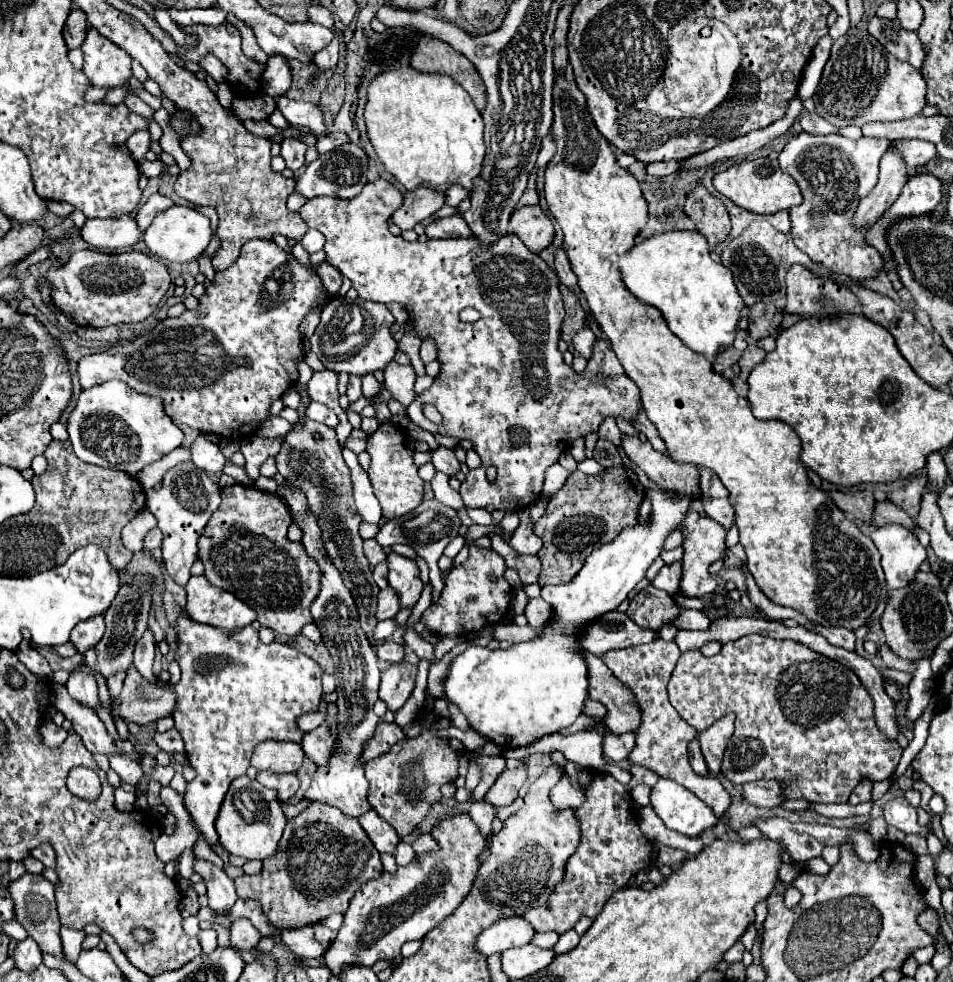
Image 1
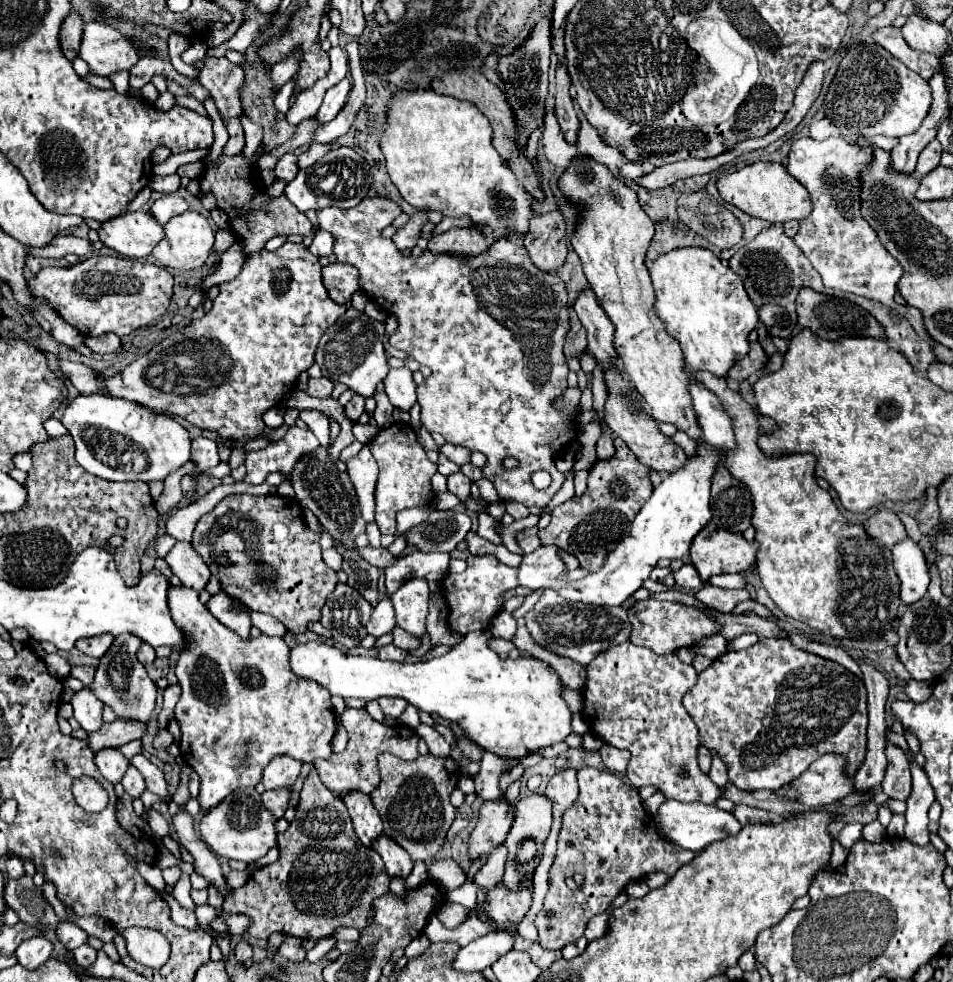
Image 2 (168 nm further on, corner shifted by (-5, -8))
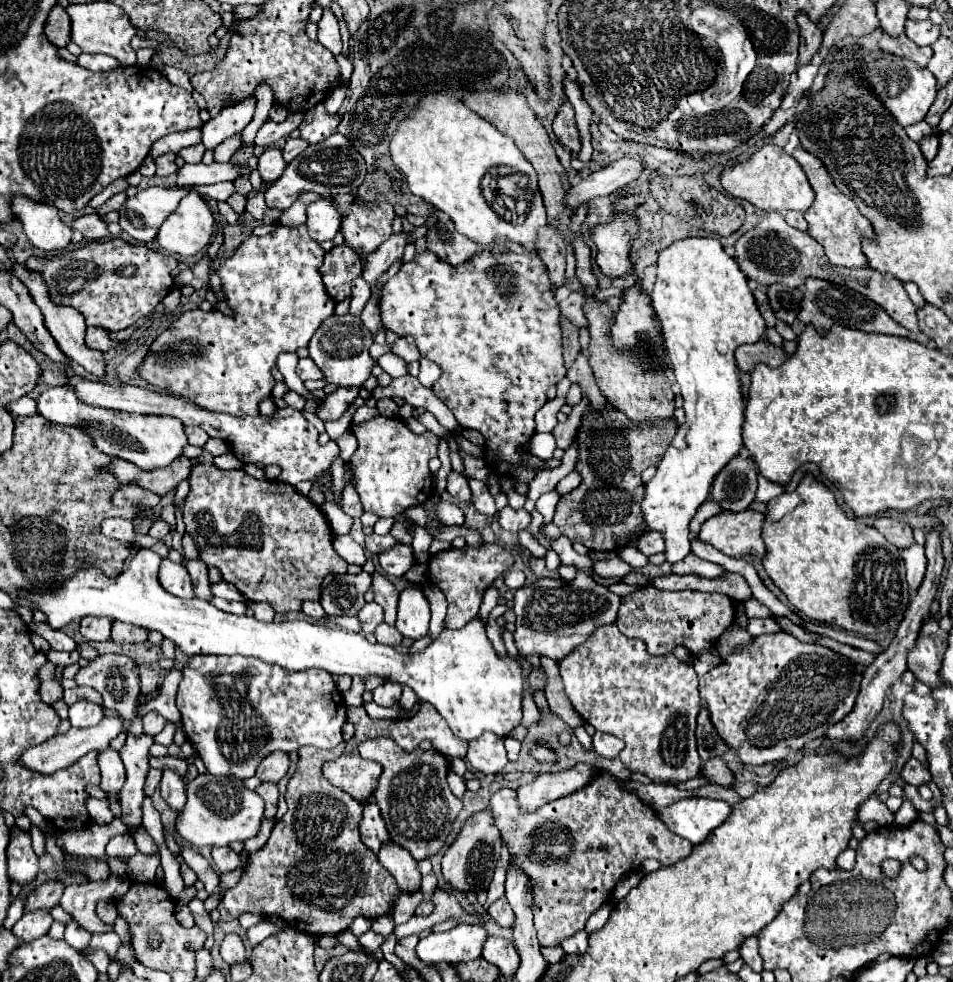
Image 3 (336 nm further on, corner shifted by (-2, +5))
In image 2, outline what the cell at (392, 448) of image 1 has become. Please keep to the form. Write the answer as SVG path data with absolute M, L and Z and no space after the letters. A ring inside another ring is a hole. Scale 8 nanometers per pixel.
M393 423L385 429L379 429L379 433L369 443L369 449L381 469L379 479L377 479L377 489L375 489L375 501L377 501L375 521L381 529L381 533L393 535L397 529L395 515L401 509L429 505L433 501L435 493L431 491L429 479L437 471L437 465L433 465L427 459L427 453L423 451L423 447L417 441L415 429L409 425L401 425L401 423Z

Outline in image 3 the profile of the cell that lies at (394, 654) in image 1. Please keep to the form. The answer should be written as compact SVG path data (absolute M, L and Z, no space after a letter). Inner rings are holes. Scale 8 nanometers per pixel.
M382 622L382 624L376 628L374 636L376 636L376 640L378 640L380 644L388 644L388 646L398 646L398 644L402 642L402 634L398 634L398 630L396 630L394 626L386 624L386 622Z

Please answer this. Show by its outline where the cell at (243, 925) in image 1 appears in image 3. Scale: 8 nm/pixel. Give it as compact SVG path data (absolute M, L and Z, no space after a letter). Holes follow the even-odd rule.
M228 934L220 946L220 956L226 964L238 964L238 962L248 962L246 950L242 944L242 938L236 934Z

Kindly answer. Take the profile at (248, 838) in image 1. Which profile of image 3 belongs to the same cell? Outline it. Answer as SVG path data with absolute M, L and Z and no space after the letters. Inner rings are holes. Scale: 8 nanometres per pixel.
M200 774L186 784L186 804L178 812L176 830L194 848L202 846L228 846L234 840L248 840L258 834L264 818L262 798L248 790L242 780Z

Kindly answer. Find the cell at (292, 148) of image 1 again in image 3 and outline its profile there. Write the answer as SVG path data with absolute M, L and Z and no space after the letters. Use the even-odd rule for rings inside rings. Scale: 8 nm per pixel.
M268 148L260 158L258 158L258 172L264 182L274 182L282 176L286 162L282 158L282 152L278 148Z

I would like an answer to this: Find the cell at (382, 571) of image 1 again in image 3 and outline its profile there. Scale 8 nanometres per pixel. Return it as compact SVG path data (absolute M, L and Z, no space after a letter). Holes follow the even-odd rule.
M394 544L392 548L384 550L380 556L380 566L388 576L402 576L404 572L408 572L414 564L414 552L412 546L406 544Z

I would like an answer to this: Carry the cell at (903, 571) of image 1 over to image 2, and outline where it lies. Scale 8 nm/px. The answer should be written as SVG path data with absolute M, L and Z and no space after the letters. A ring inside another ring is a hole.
M903 539L895 543L891 551L893 567L901 581L901 601L915 603L917 599L923 599L929 587L929 573L921 547L911 539Z

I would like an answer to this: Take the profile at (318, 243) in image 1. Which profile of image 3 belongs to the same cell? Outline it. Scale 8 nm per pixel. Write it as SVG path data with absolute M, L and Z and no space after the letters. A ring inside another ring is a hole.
M320 198L320 200L312 202L306 210L306 216L308 216L308 220L306 220L308 234L312 240L316 240L316 242L334 240L336 232L340 230L342 214L334 206L334 202L330 202L330 198Z

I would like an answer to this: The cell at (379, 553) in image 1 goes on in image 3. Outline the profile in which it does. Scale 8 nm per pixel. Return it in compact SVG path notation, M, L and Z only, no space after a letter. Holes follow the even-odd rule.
M372 533L372 553L379 554L384 548L390 548L392 544L396 544L396 540L394 540L390 534L378 535Z

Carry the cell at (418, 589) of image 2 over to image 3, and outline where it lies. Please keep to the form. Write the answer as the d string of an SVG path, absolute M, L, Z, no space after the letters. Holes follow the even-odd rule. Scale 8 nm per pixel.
M406 588L400 594L398 602L398 618L396 618L396 630L412 640L418 640L428 634L428 622L430 622L430 604L420 588Z

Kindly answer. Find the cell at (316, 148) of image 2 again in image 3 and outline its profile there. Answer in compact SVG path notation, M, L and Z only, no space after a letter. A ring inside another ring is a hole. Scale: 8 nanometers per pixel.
M286 138L286 146L282 148L282 156L284 156L284 160L286 162L290 162L290 160L294 160L304 148L306 148L308 144L306 142L302 142L300 138Z

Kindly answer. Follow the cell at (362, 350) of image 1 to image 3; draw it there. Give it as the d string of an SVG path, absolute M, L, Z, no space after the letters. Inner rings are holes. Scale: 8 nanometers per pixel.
M346 314L346 316L332 316L322 326L316 330L312 336L308 350L310 358L314 364L322 370L326 384L336 384L336 386L362 386L366 378L370 376L370 370L374 366L368 348L372 346L370 332L366 326L362 326L362 320L358 316Z

